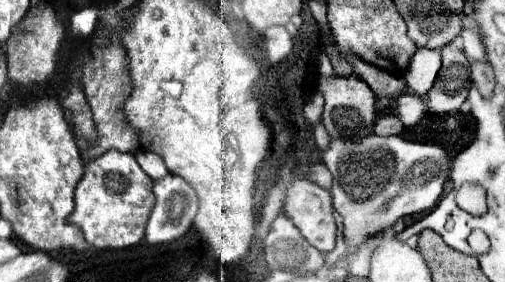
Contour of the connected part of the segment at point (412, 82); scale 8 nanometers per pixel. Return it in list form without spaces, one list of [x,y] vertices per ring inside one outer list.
[[[418,48],[404,72],[404,80],[414,94],[426,98],[436,80],[438,70],[440,70],[440,50]]]

